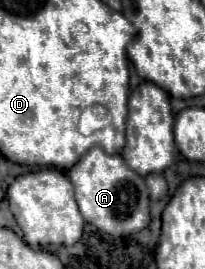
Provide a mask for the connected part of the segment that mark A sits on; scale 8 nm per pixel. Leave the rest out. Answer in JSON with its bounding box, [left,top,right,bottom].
[66,146,150,236]

